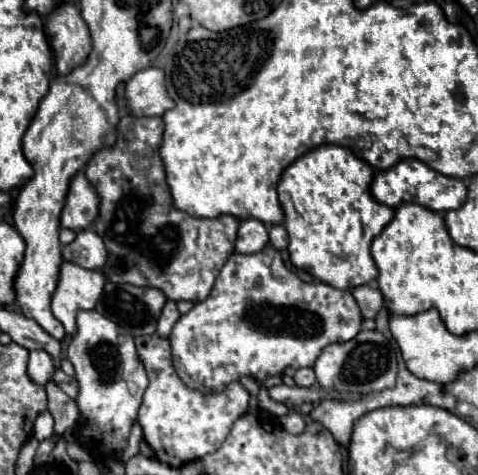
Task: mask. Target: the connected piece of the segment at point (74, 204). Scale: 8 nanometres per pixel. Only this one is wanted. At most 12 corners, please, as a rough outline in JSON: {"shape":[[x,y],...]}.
{"shape":[[79,171],[61,227],[83,231],[97,219],[97,193]]}

